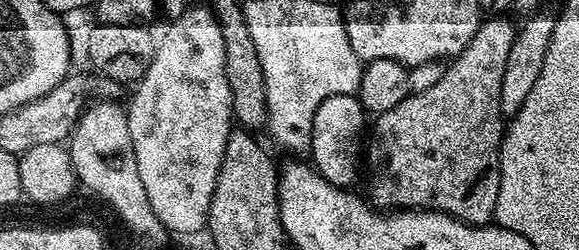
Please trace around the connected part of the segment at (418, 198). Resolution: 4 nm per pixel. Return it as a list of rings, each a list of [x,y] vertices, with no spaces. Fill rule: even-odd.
[[[491,16],[482,21],[473,40],[456,58],[450,59],[441,80],[437,80],[433,88],[409,95],[397,108],[389,108],[389,112],[378,115],[370,123],[371,139],[365,142],[365,170],[371,173],[369,198],[376,207],[440,210],[471,226],[486,226],[494,219],[501,184],[499,149],[505,133],[501,80],[505,77],[505,64],[517,29],[516,23],[509,19]]]

